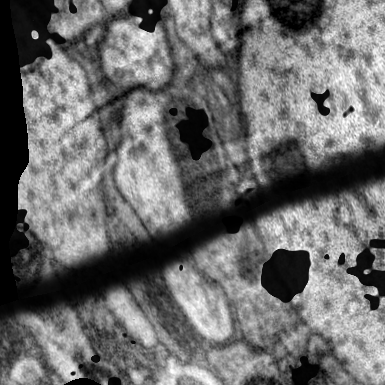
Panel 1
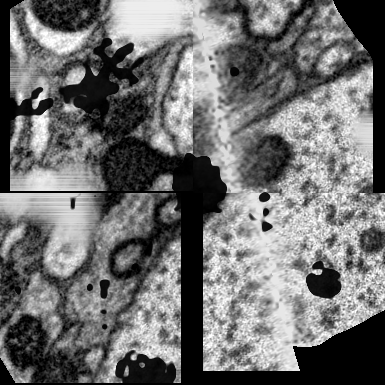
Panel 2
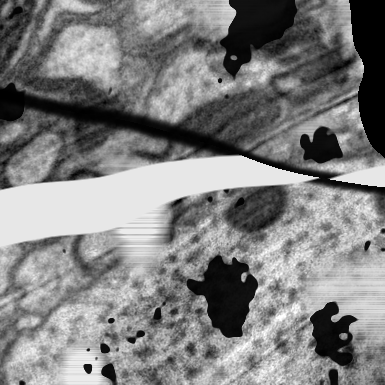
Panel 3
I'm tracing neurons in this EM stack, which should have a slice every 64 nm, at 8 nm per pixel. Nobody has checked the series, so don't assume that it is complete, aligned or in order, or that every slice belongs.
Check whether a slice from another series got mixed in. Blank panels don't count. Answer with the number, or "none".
none

